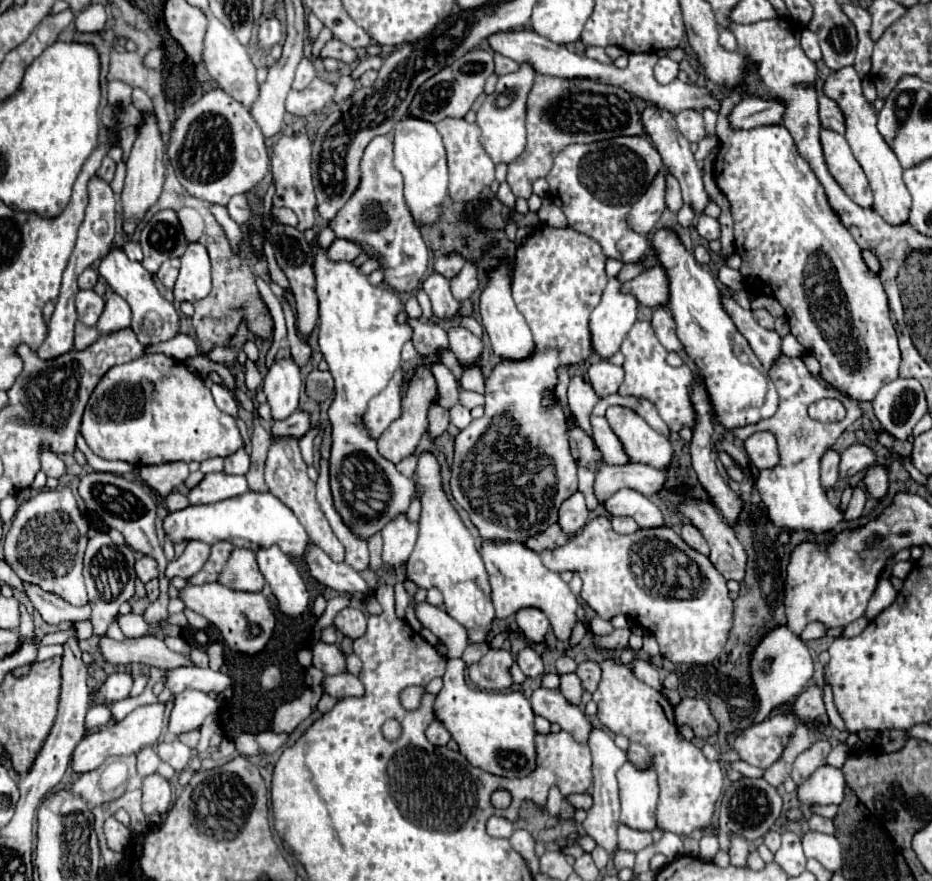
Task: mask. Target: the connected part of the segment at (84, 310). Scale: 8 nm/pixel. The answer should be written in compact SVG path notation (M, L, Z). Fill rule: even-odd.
M78 291L76 311L78 311L78 321L80 323L84 323L86 327L94 327L98 317L104 311L104 299L98 297L94 291Z

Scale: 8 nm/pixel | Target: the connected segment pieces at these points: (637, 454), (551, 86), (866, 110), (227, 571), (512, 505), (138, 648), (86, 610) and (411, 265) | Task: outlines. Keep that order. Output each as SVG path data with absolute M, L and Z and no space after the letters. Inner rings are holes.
M610 407L606 419L612 431L622 439L622 447L630 461L652 467L666 467L672 463L674 451L670 441L654 431L640 415L626 407Z
M536 75L528 95L526 111L528 143L524 153L508 165L508 185L516 197L528 199L532 183L546 177L554 157L570 143L594 143L618 135L642 135L642 123L634 99L620 87L602 85L590 79L560 79Z
M842 67L842 71L832 71L822 87L822 93L830 99L834 99L844 113L846 119L846 141L858 159L860 167L864 169L872 193L874 193L874 211L890 225L904 225L908 223L908 213L910 213L910 193L902 181L902 165L898 163L898 157L894 151L886 145L882 135L878 133L876 127L876 113L872 111L870 103L862 95L860 87L860 77L854 71L854 67Z
M234 549L218 577L218 583L232 587L236 591L262 591L264 577L258 569L254 551Z
M538 225L528 241L518 247L516 261L518 267L512 281L512 297L526 323L532 327L536 353L526 361L504 359L494 367L492 375L486 381L484 415L480 419L474 419L456 437L450 489L454 499L470 515L482 539L526 543L532 535L538 535L548 525L556 523L562 503L578 491L576 461L570 455L566 423L562 421L564 413L558 405L554 405L552 409L542 409L540 397L546 387L552 389L556 385L556 367L570 367L592 355L588 317L592 309L600 303L608 277L604 273L606 257L600 249L600 243L570 227L556 229L550 225Z
M104 635L98 641L98 651L112 665L136 663L136 665L158 667L162 671L190 665L190 661L186 661L182 655L170 651L164 639L158 635L144 635L144 637L124 639L124 641L114 641Z
M22 581L24 591L28 595L28 599L32 601L32 605L36 607L36 611L42 615L42 619L50 625L58 625L62 621L70 621L70 623L78 623L84 619L90 619L90 605L84 607L74 607L70 603L66 603L64 599L60 599L54 593L46 593L42 591L38 585L34 583L26 583Z
M374 137L368 143L360 161L360 173L358 191L354 191L354 195L330 221L330 229L338 239L350 239L362 247L362 253L378 259L388 287L396 293L412 293L420 287L426 273L428 251L402 195L402 175L392 165L390 137Z

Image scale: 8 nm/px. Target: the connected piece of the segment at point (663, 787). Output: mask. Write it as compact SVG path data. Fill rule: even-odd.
M602 661L602 681L594 691L594 703L598 705L598 719L614 733L630 737L628 761L640 769L656 765L660 799L658 799L658 827L676 835L690 835L694 829L704 829L712 821L714 803L722 795L724 771L718 761L708 761L698 745L680 741L674 709L670 701L636 679L632 669L622 663Z

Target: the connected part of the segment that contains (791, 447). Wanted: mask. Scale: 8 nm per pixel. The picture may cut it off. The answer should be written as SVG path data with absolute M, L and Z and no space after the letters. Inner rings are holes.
M782 355L776 365L770 369L770 379L774 381L778 395L780 395L780 407L774 417L764 419L756 425L732 429L736 437L750 437L756 431L770 431L774 433L778 447L780 447L780 465L776 465L770 471L760 471L756 479L756 487L760 491L762 501L768 507L768 515L772 523L780 529L794 529L794 531L808 531L814 535L830 533L840 521L842 511L830 505L826 491L820 485L820 459L826 453L826 449L850 427L860 415L860 407L850 397L842 395L838 389L826 389L816 377L810 375L810 371L804 367L802 359L790 359ZM824 397L840 399L846 407L844 421L838 423L818 423L808 417L808 407Z

